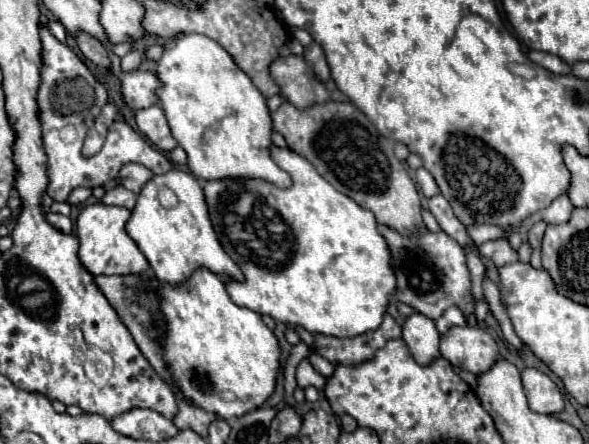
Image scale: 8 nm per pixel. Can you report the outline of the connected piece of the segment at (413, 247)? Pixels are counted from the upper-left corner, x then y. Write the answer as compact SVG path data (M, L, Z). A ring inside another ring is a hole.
M379 225L379 231L393 255L393 269L397 273L397 301L411 305L417 313L423 313L433 321L437 321L451 305L459 307L465 315L473 313L475 299L471 293L471 273L467 267L465 251L455 239L443 231L425 231L413 237L403 237L385 225Z

